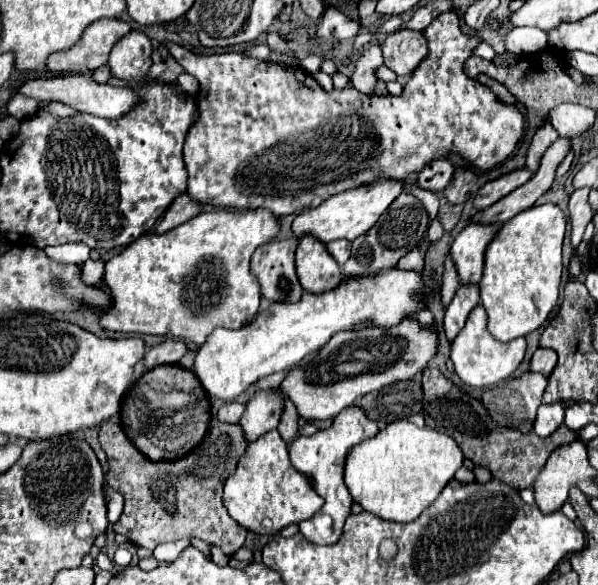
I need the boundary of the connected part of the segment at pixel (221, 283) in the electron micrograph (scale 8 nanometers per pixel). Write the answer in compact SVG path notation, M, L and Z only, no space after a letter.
M224 209L200 213L200 217L194 217L164 235L142 235L122 253L106 261L104 283L112 297L112 307L102 315L100 325L120 333L174 335L196 345L202 345L216 327L240 329L258 313L262 297L260 283L250 271L252 253L258 245L272 241L276 233L278 219L268 209Z

